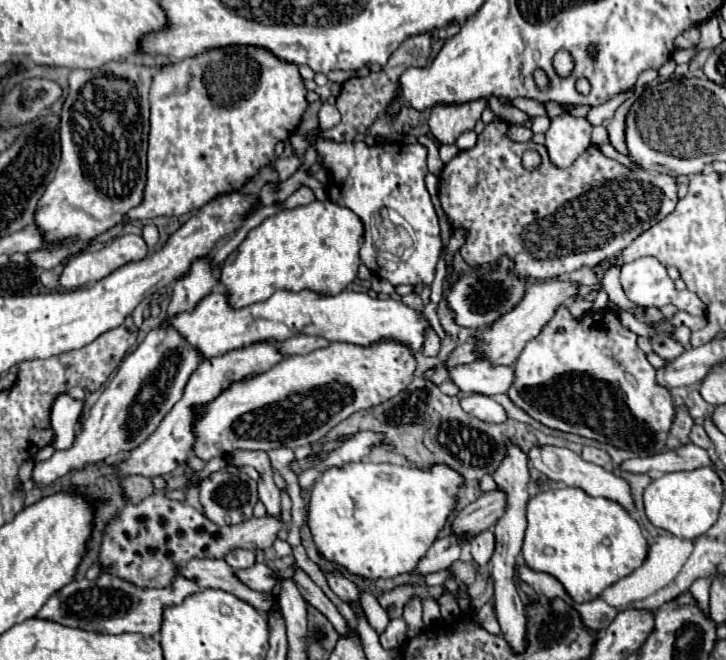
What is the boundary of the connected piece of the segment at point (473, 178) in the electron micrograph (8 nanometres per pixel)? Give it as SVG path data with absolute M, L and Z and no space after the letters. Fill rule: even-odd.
M488 123L480 133L476 147L460 151L440 175L440 205L448 215L450 227L468 231L460 247L462 259L470 267L496 269L502 257L514 261L512 273L516 277L550 279L556 275L572 273L580 267L594 267L598 261L612 257L630 245L646 229L668 217L678 203L676 179L654 171L628 169L626 165L604 157L596 147L588 147L570 167L554 169L548 161L544 145L514 143L506 137L506 123ZM534 149L540 153L540 165L532 171L524 169L522 155Z

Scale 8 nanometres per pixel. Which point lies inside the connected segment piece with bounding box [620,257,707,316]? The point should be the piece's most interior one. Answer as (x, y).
(645, 282)

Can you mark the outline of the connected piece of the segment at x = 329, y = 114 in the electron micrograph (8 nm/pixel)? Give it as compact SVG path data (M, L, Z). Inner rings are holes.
M322 103L320 113L318 113L318 119L320 119L320 127L322 127L322 129L330 129L330 127L338 125L338 121L340 121L340 113L338 113L338 109L336 109L334 105L330 105L330 103Z

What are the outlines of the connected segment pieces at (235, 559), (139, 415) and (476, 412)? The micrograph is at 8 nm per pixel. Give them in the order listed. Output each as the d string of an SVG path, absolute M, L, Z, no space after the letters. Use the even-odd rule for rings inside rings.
M238 549L234 553L230 553L226 557L226 563L232 567L232 569L250 569L252 565L256 565L256 555L252 551L246 551L246 549Z
M162 323L150 331L144 341L122 361L116 377L102 391L98 403L92 407L86 427L78 433L72 447L60 451L46 461L38 461L32 471L32 481L36 487L50 487L56 479L68 475L70 471L84 469L90 463L104 461L106 457L114 457L136 449L142 445L162 423L166 413L180 401L184 385L190 373L198 367L200 357L174 333L174 329L162 329Z
M478 393L464 397L462 409L466 409L466 413L470 413L486 423L506 423L506 419L508 419L508 415L500 403L496 403L492 397L478 395Z

